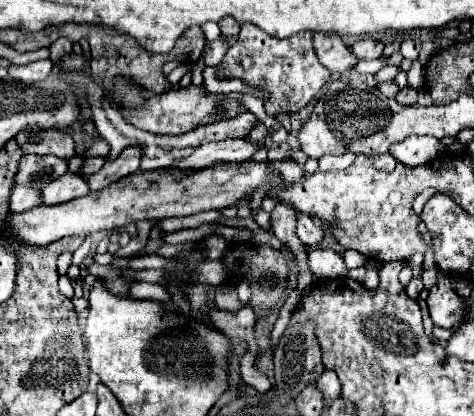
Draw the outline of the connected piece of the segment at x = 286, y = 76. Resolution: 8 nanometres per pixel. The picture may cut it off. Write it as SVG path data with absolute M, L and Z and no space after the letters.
M243 24L237 36L237 44L227 50L225 58L217 66L219 80L233 80L239 78L243 84L251 88L261 88L269 94L265 100L267 116L277 114L293 114L305 108L313 96L327 84L331 72L317 60L313 50L313 32L299 32L285 40L267 36L255 24Z

